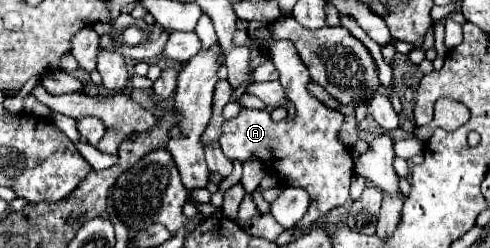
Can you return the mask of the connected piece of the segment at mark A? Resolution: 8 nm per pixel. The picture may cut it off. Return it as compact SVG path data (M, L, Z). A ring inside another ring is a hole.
M250 22L248 34L258 46L264 46L268 50L270 60L278 66L280 84L286 96L292 100L296 112L294 116L286 116L276 122L266 110L242 108L234 120L224 122L220 146L228 160L246 162L254 156L264 164L266 172L282 176L286 186L304 188L310 194L310 206L296 228L306 230L314 226L326 212L342 206L348 200L348 188L354 176L354 162L352 150L338 140L342 114L324 106L308 92L308 68L304 66L304 62L300 62L300 58L296 58L296 50L292 50L290 42L268 42L268 30L262 22Z

